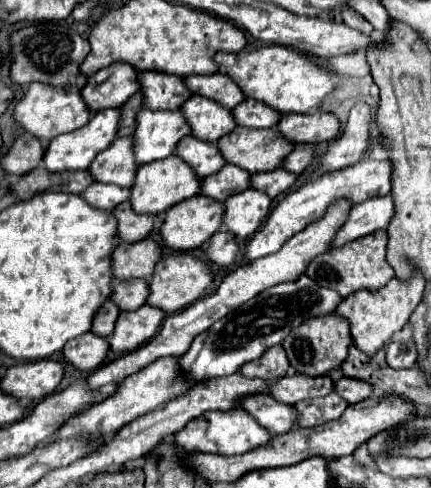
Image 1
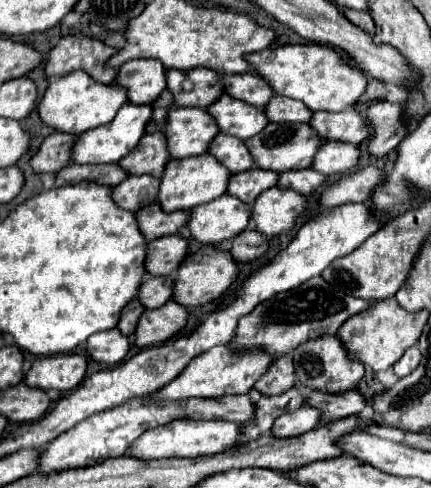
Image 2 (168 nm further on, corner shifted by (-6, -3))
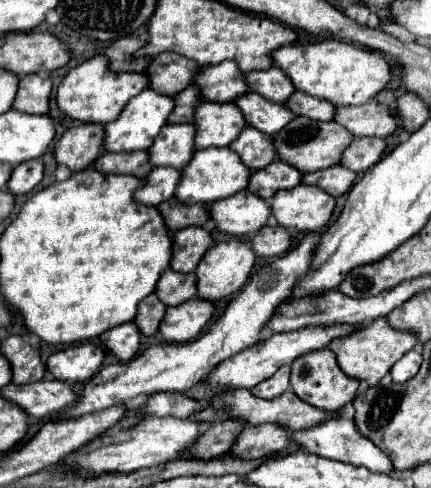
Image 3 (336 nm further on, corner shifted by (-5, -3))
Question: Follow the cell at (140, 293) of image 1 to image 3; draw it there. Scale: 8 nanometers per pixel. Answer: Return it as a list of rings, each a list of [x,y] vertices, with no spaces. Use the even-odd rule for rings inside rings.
[[[166,268],[156,284],[156,296],[162,300],[166,306],[178,306],[196,294],[196,276],[194,272],[190,274],[180,274],[170,268]]]

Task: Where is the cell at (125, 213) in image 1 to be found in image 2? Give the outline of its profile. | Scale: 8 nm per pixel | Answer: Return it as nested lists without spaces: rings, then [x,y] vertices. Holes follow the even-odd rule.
[[[149,204],[137,212],[139,218],[139,228],[147,240],[155,240],[167,234],[177,234],[187,220],[189,212],[163,212],[159,204]]]

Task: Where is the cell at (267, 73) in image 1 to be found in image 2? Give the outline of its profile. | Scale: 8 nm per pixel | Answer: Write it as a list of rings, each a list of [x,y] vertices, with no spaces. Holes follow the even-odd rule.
[[[297,44],[297,46],[279,46],[275,50],[265,48],[255,54],[245,56],[257,74],[261,74],[275,94],[295,98],[307,104],[313,112],[341,112],[353,106],[367,88],[367,76],[357,66],[345,62],[337,50],[321,44]]]

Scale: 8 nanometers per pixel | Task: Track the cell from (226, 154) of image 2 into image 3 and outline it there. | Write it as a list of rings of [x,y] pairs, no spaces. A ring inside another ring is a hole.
[[[246,126],[228,148],[236,152],[240,160],[252,170],[264,168],[274,160],[274,148],[270,148],[270,136],[250,126]]]

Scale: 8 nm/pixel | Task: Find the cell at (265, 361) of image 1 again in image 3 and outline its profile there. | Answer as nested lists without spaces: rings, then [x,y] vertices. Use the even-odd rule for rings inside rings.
[[[282,366],[272,378],[260,382],[258,386],[254,386],[250,392],[258,398],[264,400],[274,400],[280,394],[284,394],[290,388],[290,366]]]

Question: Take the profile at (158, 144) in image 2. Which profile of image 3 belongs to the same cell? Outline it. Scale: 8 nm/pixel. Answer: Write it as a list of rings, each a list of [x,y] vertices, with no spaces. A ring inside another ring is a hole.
[[[166,124],[148,148],[148,162],[152,166],[170,166],[182,170],[194,152],[192,140],[192,124]]]

